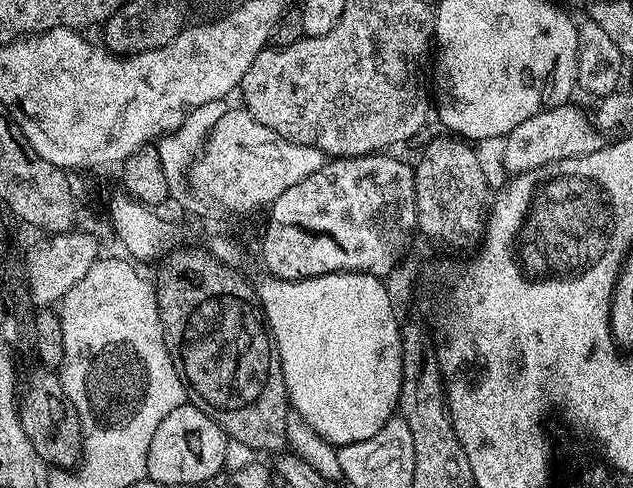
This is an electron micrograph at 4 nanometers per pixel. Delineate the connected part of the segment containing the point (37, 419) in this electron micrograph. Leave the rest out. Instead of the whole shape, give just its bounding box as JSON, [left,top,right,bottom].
[18,370,82,470]

